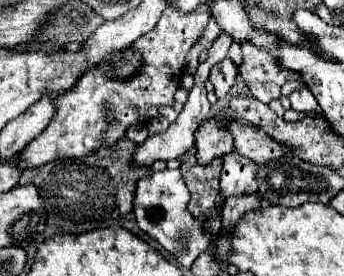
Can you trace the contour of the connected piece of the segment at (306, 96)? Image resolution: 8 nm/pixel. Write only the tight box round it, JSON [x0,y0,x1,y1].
[288,88,318,112]

